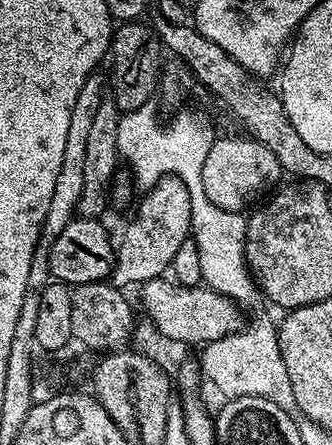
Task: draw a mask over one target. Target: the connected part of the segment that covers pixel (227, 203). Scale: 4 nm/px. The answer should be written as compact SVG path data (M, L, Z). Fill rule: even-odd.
M249 136L214 139L203 162L203 190L208 200L224 211L244 211L245 206L265 188L283 176L277 156L268 146Z

